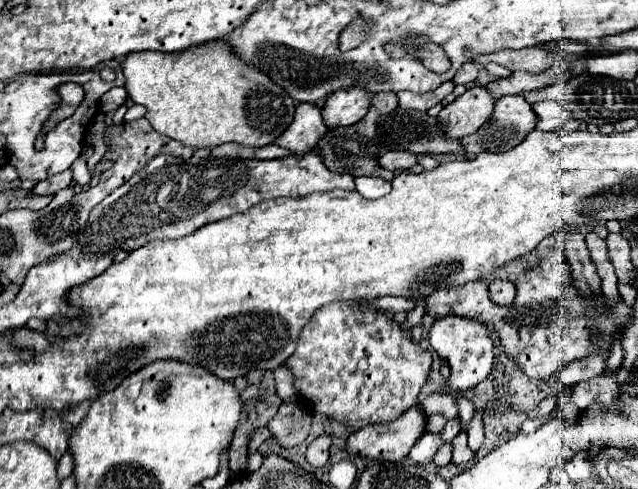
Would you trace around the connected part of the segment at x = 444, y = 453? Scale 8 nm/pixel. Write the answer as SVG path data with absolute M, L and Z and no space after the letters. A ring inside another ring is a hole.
M445 443L445 445L437 451L437 455L433 457L433 461L435 461L435 465L439 465L439 467L449 465L449 463L451 463L451 443Z

